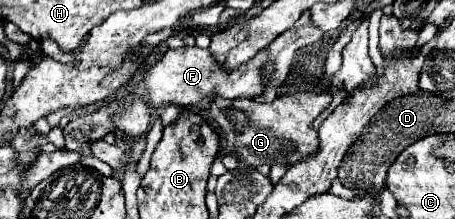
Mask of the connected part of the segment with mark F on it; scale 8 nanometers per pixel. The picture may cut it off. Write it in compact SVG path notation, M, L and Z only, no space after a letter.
M177 48L177 50L167 50L163 58L145 70L143 74L143 84L147 88L149 96L149 106L151 108L163 108L167 104L175 104L179 108L193 106L199 98L207 94L217 94L223 98L253 98L263 92L263 80L261 80L261 66L267 62L267 54L259 52L251 62L245 62L239 66L235 72L225 72L219 62L211 56L209 50L203 48Z

